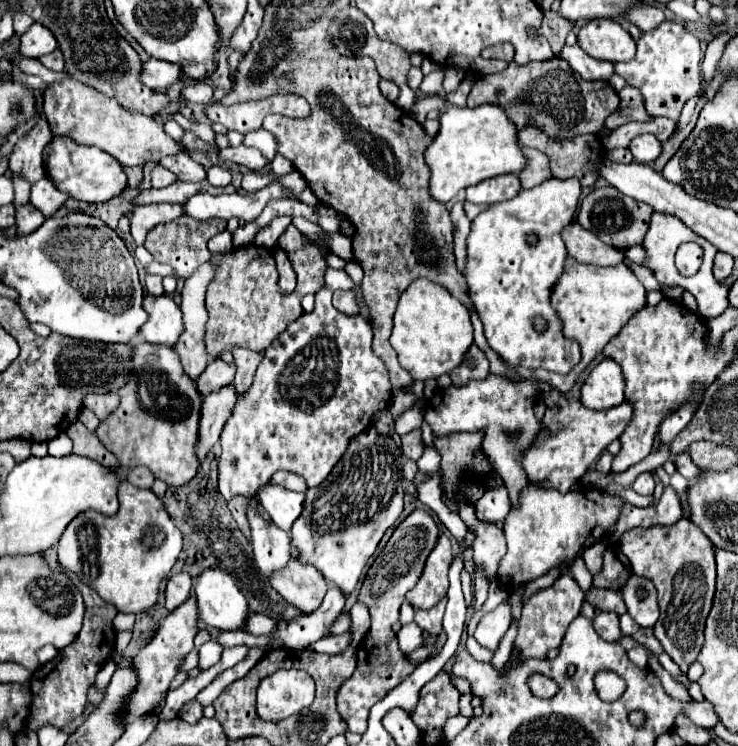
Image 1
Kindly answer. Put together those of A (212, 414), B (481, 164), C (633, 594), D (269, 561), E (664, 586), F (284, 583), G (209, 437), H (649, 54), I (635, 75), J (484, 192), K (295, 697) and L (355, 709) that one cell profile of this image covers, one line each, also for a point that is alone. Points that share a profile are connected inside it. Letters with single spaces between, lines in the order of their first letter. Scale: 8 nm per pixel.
A G
B
C
D
E
F
H I
J
K
L

